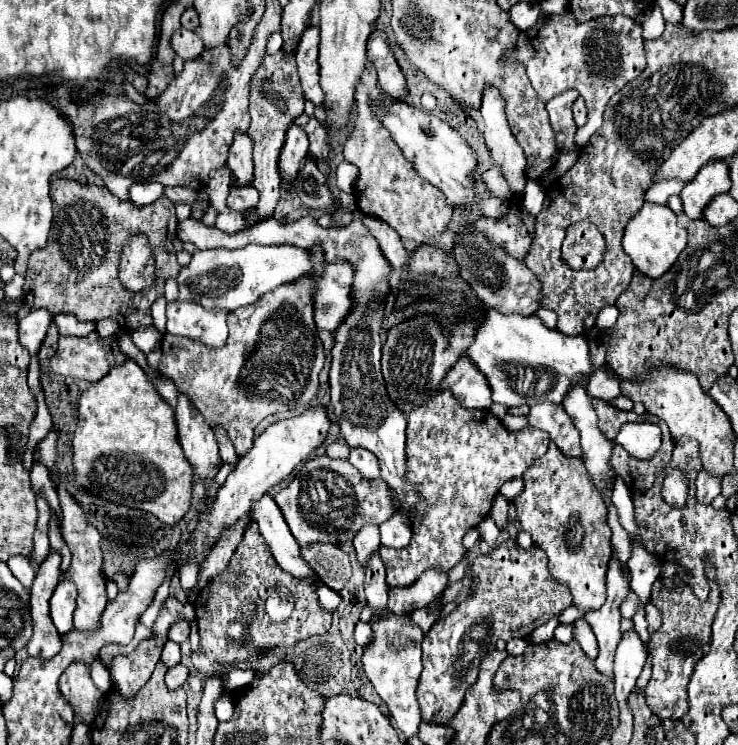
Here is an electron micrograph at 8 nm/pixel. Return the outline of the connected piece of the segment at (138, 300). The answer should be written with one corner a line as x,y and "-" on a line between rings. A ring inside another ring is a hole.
53,179
51,181
51,199
53,199
53,227
49,233
49,243
41,251
33,251
29,257
29,267
27,267
27,279
31,281
31,293
33,293
33,303
31,309
47,309
51,315
57,313
73,313
77,315
79,321
101,321
101,319
115,319
121,329
125,331
135,331
139,327
151,325
151,305
155,299
163,297
163,285
167,279
177,279
179,275
179,263
177,255
173,249
173,241
177,237
177,217
175,217
175,205
165,197
157,199
151,205
135,205
131,201
119,201
109,193
105,187
95,187
95,185
81,185
77,181
69,179
-
65,211
77,211
77,217
71,217
71,231
65,231
-
143,233
149,237
149,246
155,259
157,259
157,271
159,279
153,286
141,293
129,293
117,279
117,269
119,269
119,253
125,241
135,235

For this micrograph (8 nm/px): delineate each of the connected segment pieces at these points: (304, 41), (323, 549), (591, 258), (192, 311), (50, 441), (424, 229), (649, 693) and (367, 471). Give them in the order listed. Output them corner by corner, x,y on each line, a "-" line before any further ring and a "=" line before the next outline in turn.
307,27
299,41
299,49
295,55
299,77
301,77
301,87
305,93
305,99
309,99
313,105
321,107
325,103
325,93
319,85
319,63
317,63
317,53
319,53
319,27
=
319,543
313,547
301,547
301,559
311,563
313,571
321,575
321,581
335,591
341,591
351,577
349,557
337,545
=
581,221
569,229
563,241
563,259
573,269
593,269
601,263
605,253
605,239
589,221
=
173,301
167,305
167,333
189,337
205,347
223,347
227,339
227,313
205,309
197,301
=
51,431
41,443
39,443
39,453
37,453
37,459
47,465
49,471
53,471
55,467
55,455
57,455
57,433
=
369,61
365,65
367,67
361,73
361,81
357,83
355,91
355,111
351,115
353,129
351,137
345,141
343,157
359,169
359,177
353,185
359,211
363,215
385,221
393,231
397,231
405,249
413,251
425,239
435,237
447,229
453,209
445,203
445,195
437,187
419,177
413,163
409,163
397,143
393,143
389,129
381,123
381,119
377,119
377,115
373,115
373,111
369,111
369,99
363,99
363,91
379,91
379,81
375,67
=
709,561
705,564
705,575
711,588
707,601
699,601
683,581
677,581
675,591
669,591
661,581
653,583
651,603
661,611
663,623
651,635
651,641
649,641
649,649
653,655
653,675
645,687
645,699
647,699
647,705
653,711
653,715
657,715
659,719
677,721
685,715
687,683
693,675
695,663
703,657
703,645
709,643
709,639
711,639
711,625
713,625
713,619
717,613
717,605
721,601
721,589
715,583
715,569
=
351,449
349,463
363,475
363,479
379,479
379,463
373,453
367,449

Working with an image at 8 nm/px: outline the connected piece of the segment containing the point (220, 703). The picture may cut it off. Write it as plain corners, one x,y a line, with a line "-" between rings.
223,691
221,697
215,701
215,711
213,713
215,713
217,721
227,721
233,715
233,701
231,701
227,691

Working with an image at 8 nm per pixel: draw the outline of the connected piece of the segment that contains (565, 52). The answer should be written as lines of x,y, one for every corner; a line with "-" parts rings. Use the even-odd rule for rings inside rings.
571,13
541,15
531,31
519,35
517,47
505,53
505,59
525,65
529,81
541,101
549,101
571,87
579,91
585,99
587,122
577,130
577,147
585,147
601,127
609,99
645,69
641,25
625,15
599,17
589,23
577,23

